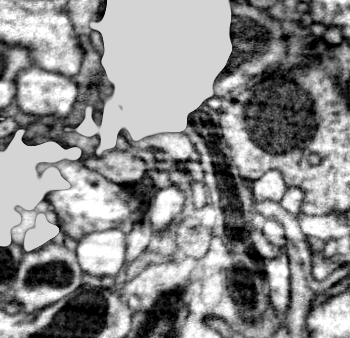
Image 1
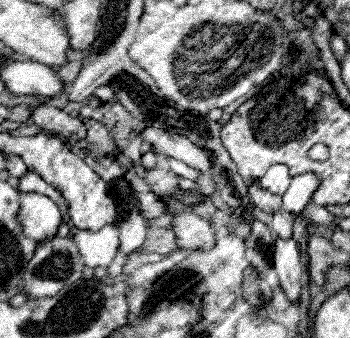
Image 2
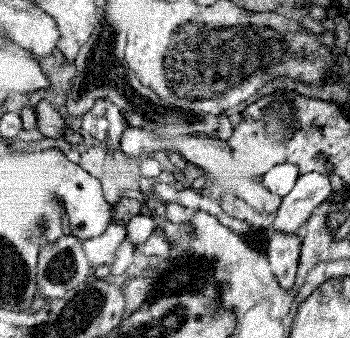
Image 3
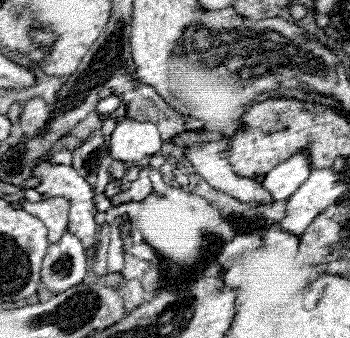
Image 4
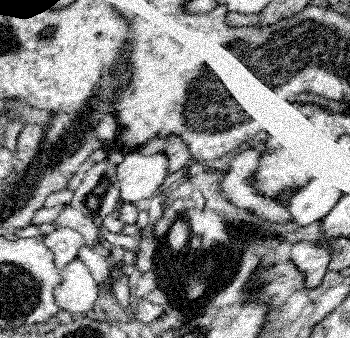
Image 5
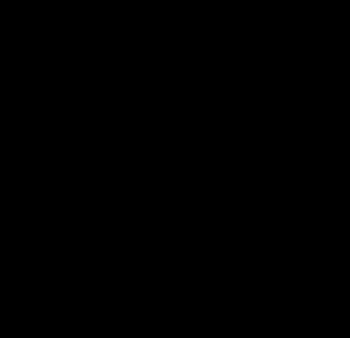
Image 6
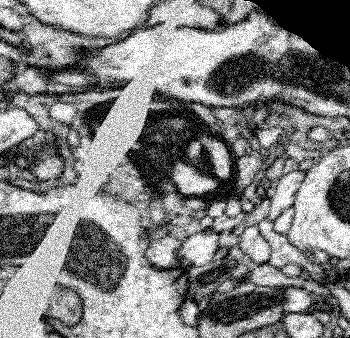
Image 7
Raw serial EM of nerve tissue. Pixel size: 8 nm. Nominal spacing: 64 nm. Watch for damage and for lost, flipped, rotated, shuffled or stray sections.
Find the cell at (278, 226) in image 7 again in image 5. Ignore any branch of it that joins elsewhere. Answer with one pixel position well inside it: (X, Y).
(63, 244)

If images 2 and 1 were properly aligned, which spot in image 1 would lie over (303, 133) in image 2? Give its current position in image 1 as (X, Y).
(299, 137)

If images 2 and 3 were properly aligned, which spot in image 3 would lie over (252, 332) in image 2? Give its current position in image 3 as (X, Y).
(252, 335)

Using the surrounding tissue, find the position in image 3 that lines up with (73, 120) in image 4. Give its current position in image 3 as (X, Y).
(76, 120)

